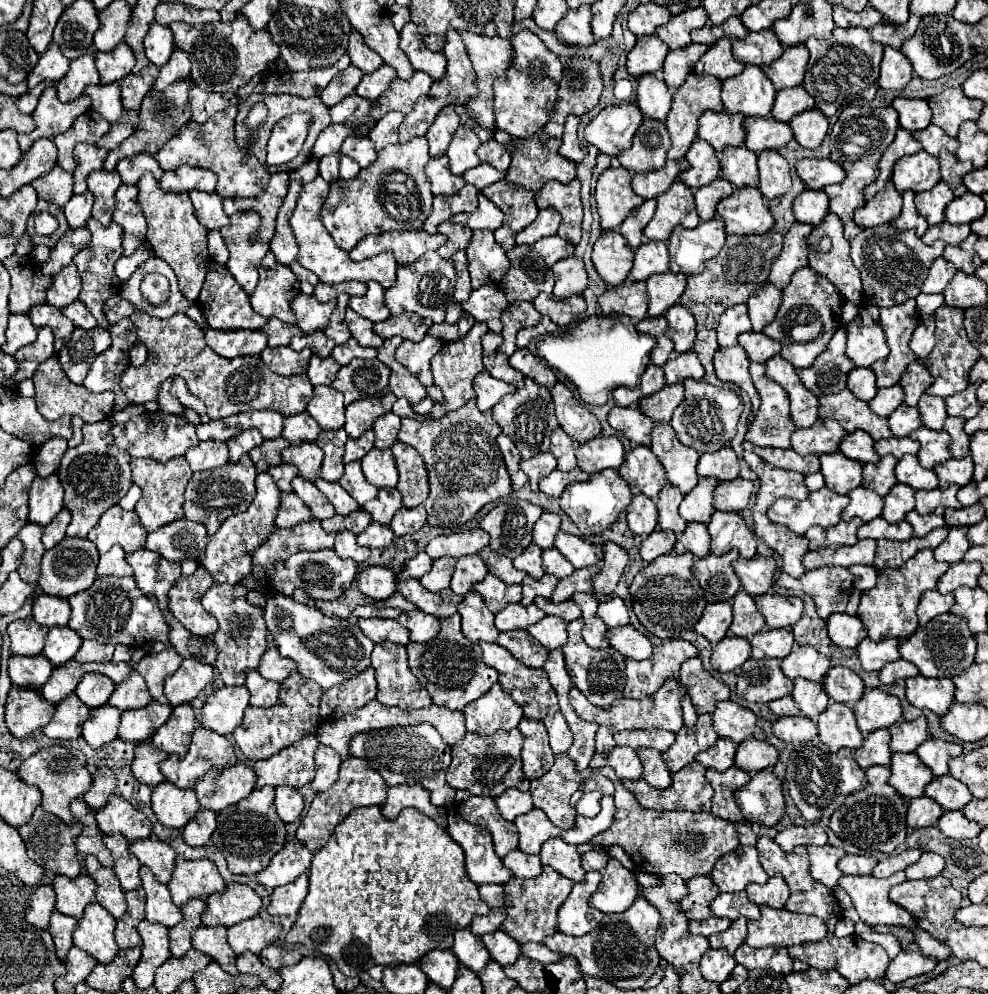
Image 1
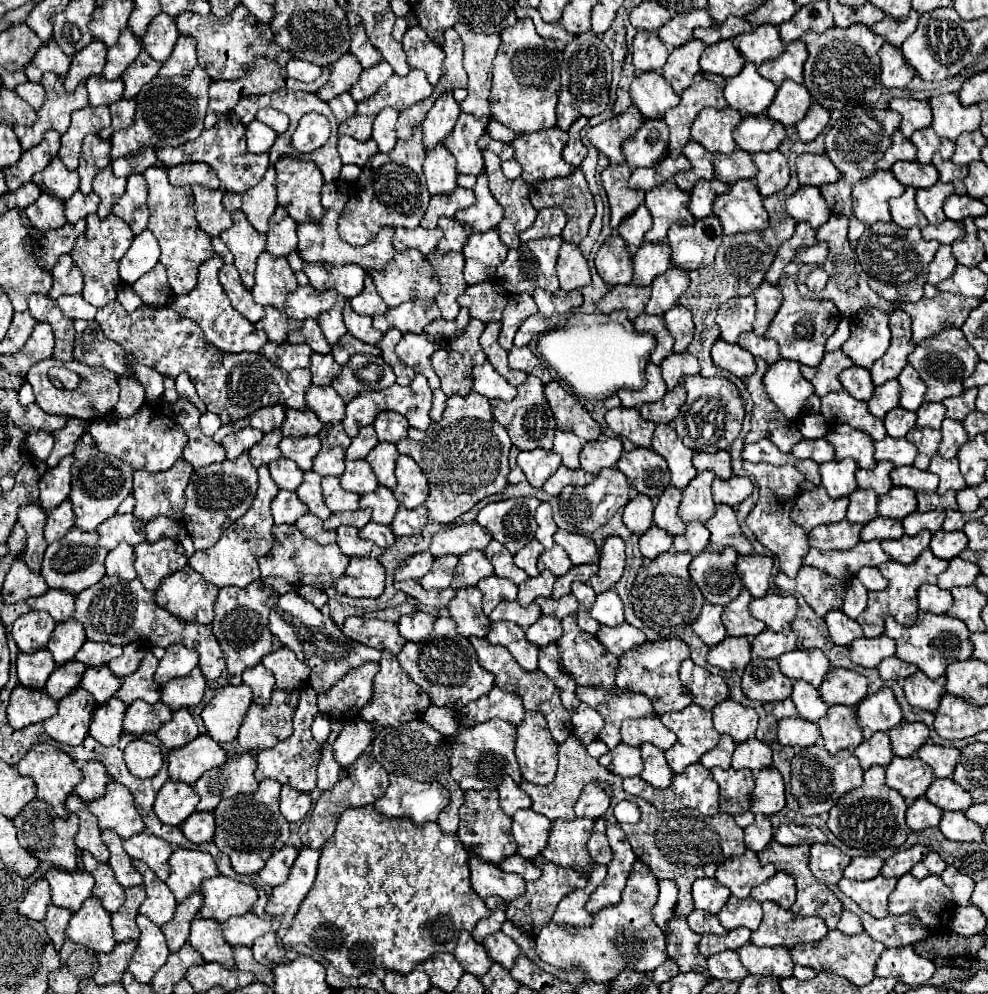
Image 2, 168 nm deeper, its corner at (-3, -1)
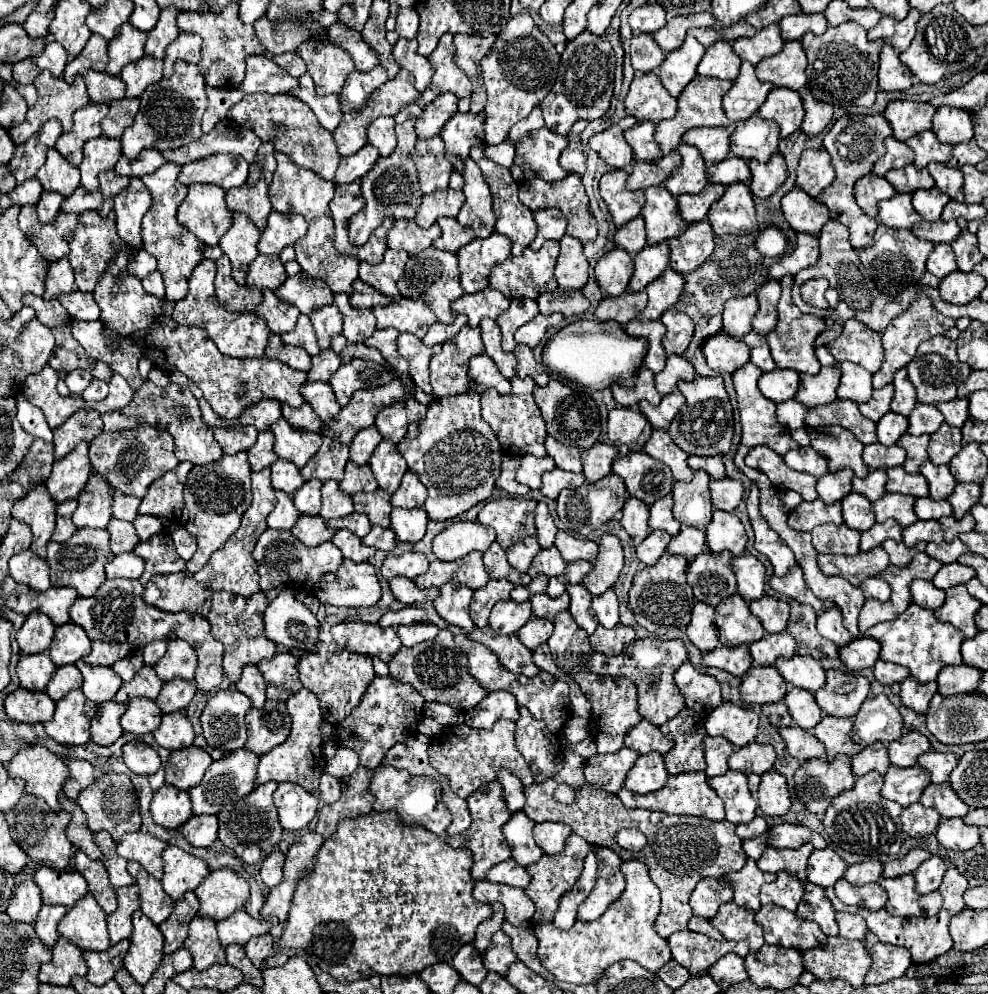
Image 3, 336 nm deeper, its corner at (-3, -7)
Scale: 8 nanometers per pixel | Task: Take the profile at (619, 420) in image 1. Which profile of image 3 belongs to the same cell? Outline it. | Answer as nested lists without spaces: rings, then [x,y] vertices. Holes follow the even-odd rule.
[[[616,407],[608,413],[608,437],[612,443],[624,443],[630,451],[642,451],[652,435],[652,425],[638,409]]]

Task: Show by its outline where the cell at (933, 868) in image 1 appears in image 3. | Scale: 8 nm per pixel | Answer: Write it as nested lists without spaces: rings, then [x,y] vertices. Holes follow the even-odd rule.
[[[930,857],[928,861],[924,861],[916,871],[916,891],[918,893],[928,893],[928,891],[936,891],[942,883],[942,877],[946,873],[946,863],[940,857]]]

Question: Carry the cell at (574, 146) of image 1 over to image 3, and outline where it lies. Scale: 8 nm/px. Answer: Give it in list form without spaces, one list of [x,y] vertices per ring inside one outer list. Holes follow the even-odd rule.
[[[584,119],[574,123],[574,127],[568,133],[568,141],[570,143],[560,155],[560,165],[566,171],[576,173],[576,175],[584,175],[584,171],[586,171],[586,153],[584,153],[582,143],[580,143],[580,135],[586,129],[586,125],[588,125],[588,121],[584,121]]]

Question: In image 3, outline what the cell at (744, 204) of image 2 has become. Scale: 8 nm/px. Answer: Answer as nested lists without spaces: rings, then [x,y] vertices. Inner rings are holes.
[[[732,183],[720,201],[712,203],[708,221],[716,235],[756,235],[756,211],[746,183]]]

